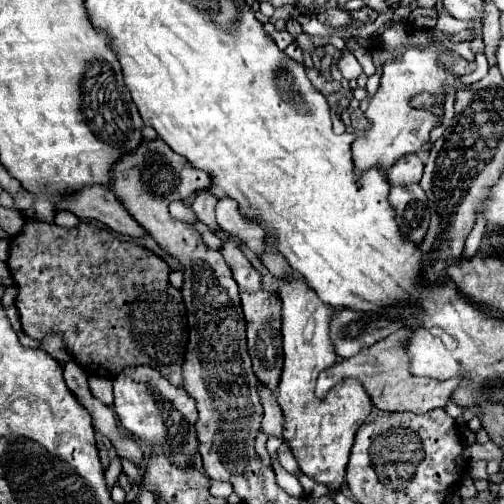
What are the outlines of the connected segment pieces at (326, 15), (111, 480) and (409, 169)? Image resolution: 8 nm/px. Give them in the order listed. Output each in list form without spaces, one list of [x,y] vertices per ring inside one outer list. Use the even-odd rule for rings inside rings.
[[[328,9],[328,11],[324,11],[324,13],[318,13],[316,19],[318,19],[322,25],[332,25],[332,27],[342,27],[342,25],[352,23],[350,13],[340,11],[340,9]]]
[[[114,457],[112,461],[110,461],[110,467],[106,469],[106,479],[108,479],[108,487],[112,487],[114,483],[116,483],[116,479],[118,479],[118,475],[122,473],[122,461],[120,461],[120,457]]]
[[[414,153],[414,155],[404,155],[402,159],[398,159],[386,175],[392,181],[392,185],[412,185],[421,180],[423,170],[424,163],[420,155]]]

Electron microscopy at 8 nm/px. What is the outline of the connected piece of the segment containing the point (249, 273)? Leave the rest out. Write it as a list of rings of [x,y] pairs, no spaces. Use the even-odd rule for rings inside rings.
[[[232,239],[222,241],[220,253],[224,255],[240,291],[258,291],[260,289],[260,273],[250,265],[250,261],[244,257],[240,247]]]

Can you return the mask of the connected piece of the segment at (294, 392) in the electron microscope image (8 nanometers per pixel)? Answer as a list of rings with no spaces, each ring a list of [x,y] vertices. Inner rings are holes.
[[[304,279],[284,281],[280,285],[282,299],[282,335],[284,339],[284,365],[278,383],[278,405],[284,413],[284,441],[292,449],[300,471],[322,483],[330,493],[340,491],[344,485],[346,465],[350,459],[350,449],[354,445],[354,435],[358,427],[366,421],[372,411],[370,397],[356,381],[344,381],[336,385],[326,399],[314,395],[316,377],[322,369],[336,363],[334,345],[328,337],[328,325],[332,309],[324,305],[318,295],[304,283]]]

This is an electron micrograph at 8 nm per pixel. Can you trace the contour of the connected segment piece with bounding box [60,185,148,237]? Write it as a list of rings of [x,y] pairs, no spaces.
[[[92,185],[90,189],[84,189],[74,197],[66,197],[60,203],[60,209],[72,211],[80,219],[96,219],[122,235],[144,237],[148,233],[138,225],[128,209],[120,205],[120,199],[106,185]]]

